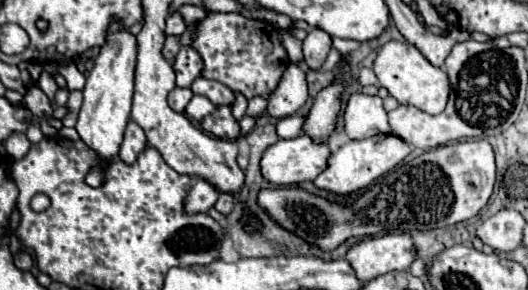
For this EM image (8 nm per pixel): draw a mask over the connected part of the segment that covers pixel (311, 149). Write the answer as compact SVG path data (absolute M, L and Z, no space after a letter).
M306 135L296 139L280 139L268 147L260 161L260 171L272 185L296 185L314 181L326 167L330 155L328 145L312 143Z

